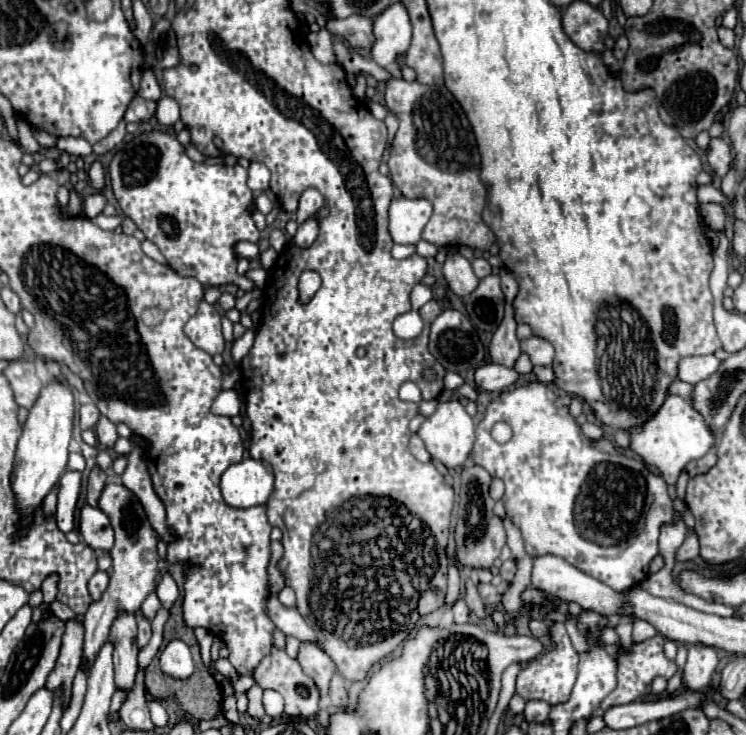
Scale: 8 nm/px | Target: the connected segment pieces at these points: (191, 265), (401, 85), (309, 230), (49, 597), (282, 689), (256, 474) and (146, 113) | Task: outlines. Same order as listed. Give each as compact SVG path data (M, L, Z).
M151 130L137 134L131 142L127 142L127 148L115 152L109 164L109 178L123 214L131 218L147 240L161 250L175 272L181 276L193 276L203 286L231 284L233 272L237 272L237 258L233 252L235 242L259 240L259 230L251 218L253 208L249 208L253 204L253 192L247 186L247 170L239 164L225 166L193 162L179 140L169 132Z
M391 78L387 82L385 106L399 118L399 130L389 158L391 180L403 196L425 196L433 204L433 216L423 228L423 240L435 246L489 250L495 234L481 220L487 198L487 190L479 178L481 160L471 124L459 102L445 86Z
M309 218L299 226L299 230L295 234L295 244L301 246L301 248L307 248L307 246L311 246L315 242L317 234L319 234L319 220Z
M49 574L43 584L41 584L41 590L43 590L43 600L49 604L55 600L57 596L57 574Z
M273 646L273 650L255 668L253 678L263 690L277 690L285 698L287 716L311 718L317 714L319 690L313 680L303 674L299 662L289 658L285 650Z
M245 458L223 472L219 486L223 500L233 508L267 504L273 492L273 470L263 460Z
M135 96L133 102L129 104L123 120L125 120L125 122L145 122L145 120L149 120L149 118L153 116L155 108L157 108L155 102L145 100L145 98L141 98L141 96Z

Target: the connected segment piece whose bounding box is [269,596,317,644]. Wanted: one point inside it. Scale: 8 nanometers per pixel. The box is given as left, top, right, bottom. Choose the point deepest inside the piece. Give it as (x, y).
(288, 620)

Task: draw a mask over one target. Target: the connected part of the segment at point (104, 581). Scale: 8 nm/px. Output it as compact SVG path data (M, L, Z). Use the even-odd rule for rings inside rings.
M95 572L91 576L91 580L89 580L89 594L91 594L91 598L99 600L103 596L107 584L109 584L109 574L107 572Z

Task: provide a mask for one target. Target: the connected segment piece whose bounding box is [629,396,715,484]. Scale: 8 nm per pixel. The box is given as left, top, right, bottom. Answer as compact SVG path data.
M667 396L665 404L649 418L641 428L633 428L629 434L631 450L643 458L647 466L659 470L659 476L667 484L677 484L683 466L695 458L701 458L715 444L715 436L705 426L701 414L691 408L691 404L681 396Z

